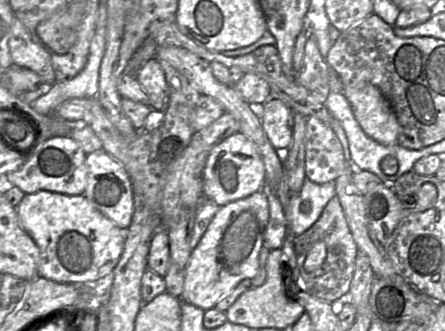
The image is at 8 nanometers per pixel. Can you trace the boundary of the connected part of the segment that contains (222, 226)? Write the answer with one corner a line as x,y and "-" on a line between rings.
262,190
221,206
198,245
191,251
181,303
192,304
204,311
215,308
219,300
240,282
254,278
258,273
259,253
268,220
269,204

